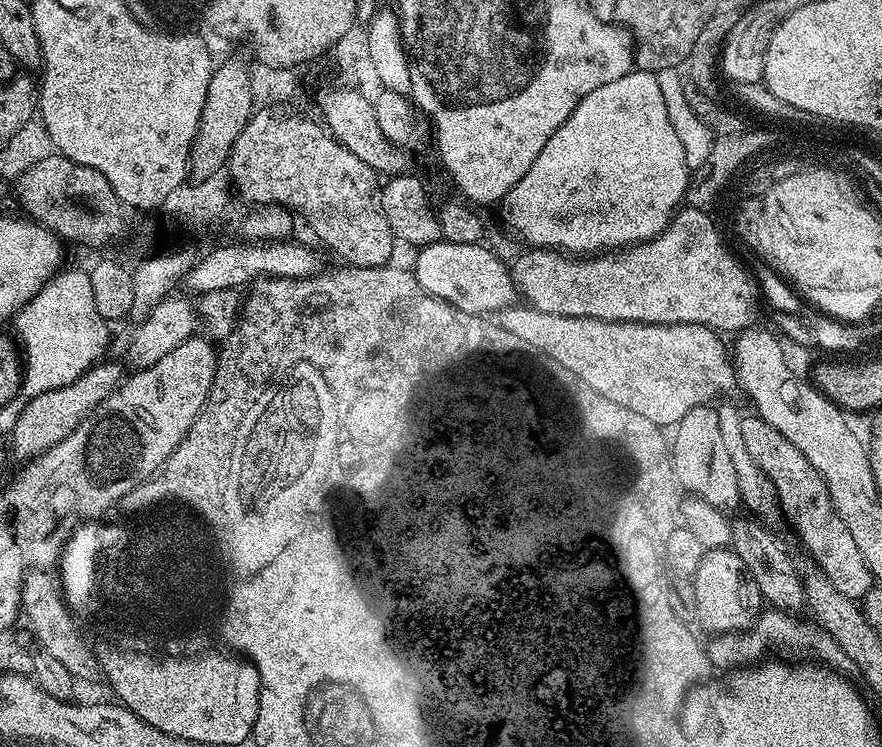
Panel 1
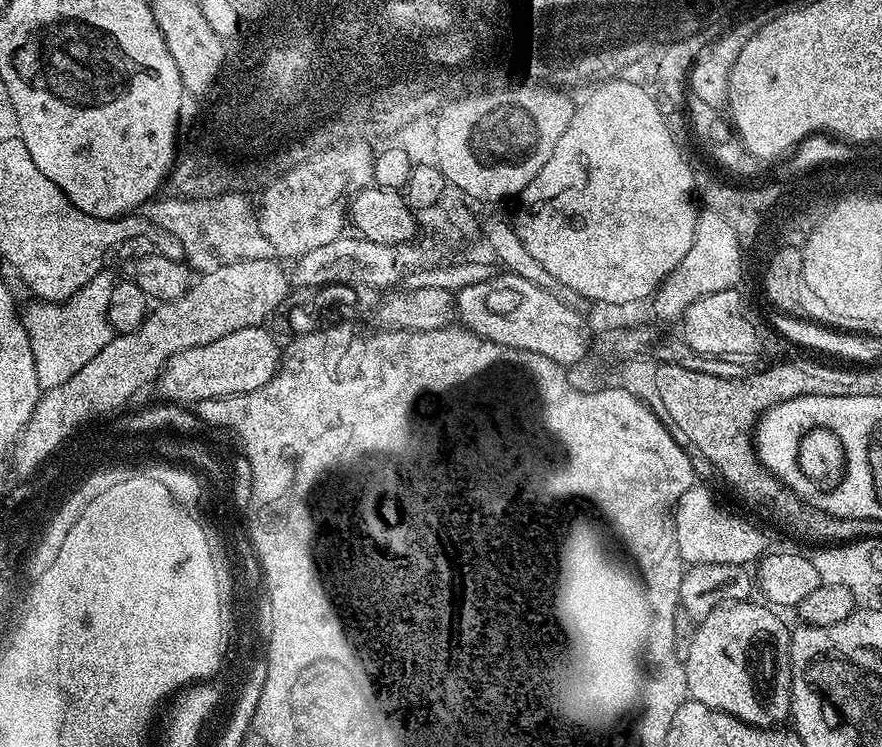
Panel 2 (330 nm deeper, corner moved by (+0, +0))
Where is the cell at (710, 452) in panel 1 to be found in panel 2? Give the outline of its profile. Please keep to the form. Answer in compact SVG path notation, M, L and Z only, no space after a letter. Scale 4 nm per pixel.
M693 486L682 494L676 503L676 537L678 554L685 565L694 564L743 564L751 565L765 555L764 536L748 520L732 512L719 512L716 500L708 488Z

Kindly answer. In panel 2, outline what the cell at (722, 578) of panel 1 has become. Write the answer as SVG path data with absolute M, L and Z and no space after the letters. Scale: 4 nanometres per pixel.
M752 603L723 604L695 625L692 639L686 644L688 657L684 660L684 673L691 699L730 714L755 728L774 728L783 725L792 710L790 632L787 627L784 629L783 622L775 616L776 612L771 607Z

